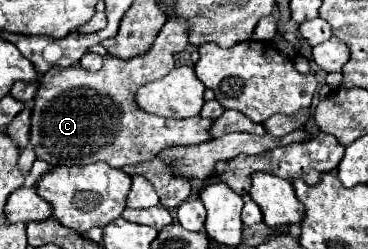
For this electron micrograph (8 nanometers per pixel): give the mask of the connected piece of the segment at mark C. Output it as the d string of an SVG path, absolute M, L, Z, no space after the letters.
M169 20L149 52L141 56L129 60L107 56L103 68L97 72L81 70L77 64L69 68L51 68L41 76L31 112L31 144L37 158L51 166L83 166L103 160L113 168L123 168L153 160L163 148L209 142L213 120L203 116L169 120L143 112L135 102L139 86L169 74L175 68L175 50L185 50L187 44L187 24L183 20Z

